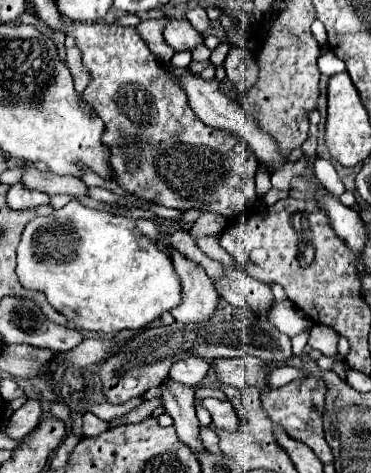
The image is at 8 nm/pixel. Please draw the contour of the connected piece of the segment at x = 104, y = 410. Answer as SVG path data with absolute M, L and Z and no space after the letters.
M132 398L130 402L118 404L118 406L114 406L114 404L110 404L110 402L88 402L88 410L94 412L96 416L100 416L100 418L106 420L106 422L112 422L116 416L122 416L122 414L130 412L130 410L136 408L140 402L142 402L142 398Z

